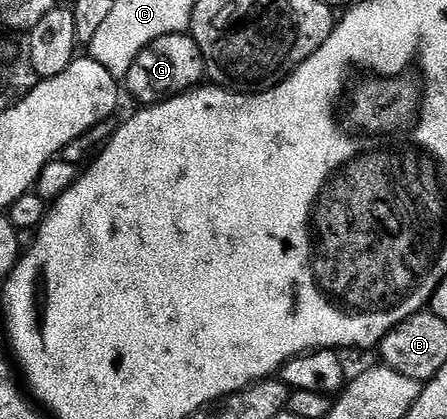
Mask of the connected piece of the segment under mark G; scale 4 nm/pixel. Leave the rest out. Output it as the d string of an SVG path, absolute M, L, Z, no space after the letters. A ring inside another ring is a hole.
M189 32L173 33L156 39L128 67L128 75L124 79L124 89L131 93L139 102L139 106L159 105L169 97L179 97L199 88L206 77L206 64L200 47L194 42Z

